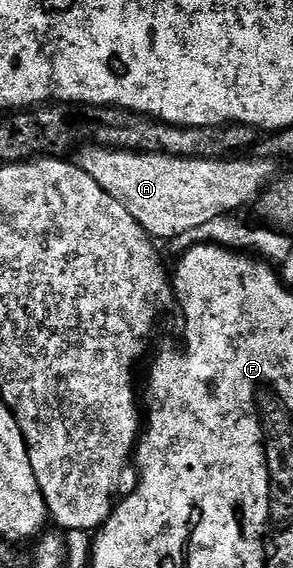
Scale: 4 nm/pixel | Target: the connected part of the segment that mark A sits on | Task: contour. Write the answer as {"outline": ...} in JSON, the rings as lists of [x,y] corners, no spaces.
{"outline":[[[88,144],[79,150],[76,164],[109,195],[120,200],[155,240],[171,240],[182,232],[207,224],[208,220],[233,215],[250,200],[257,199],[275,177],[275,163],[259,156],[177,158],[174,154],[145,154],[97,144]]]}

